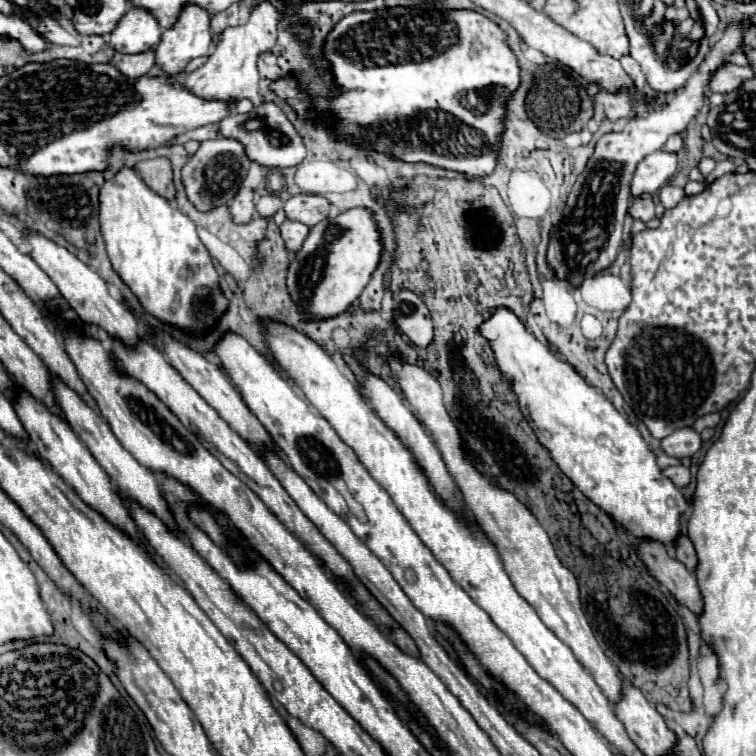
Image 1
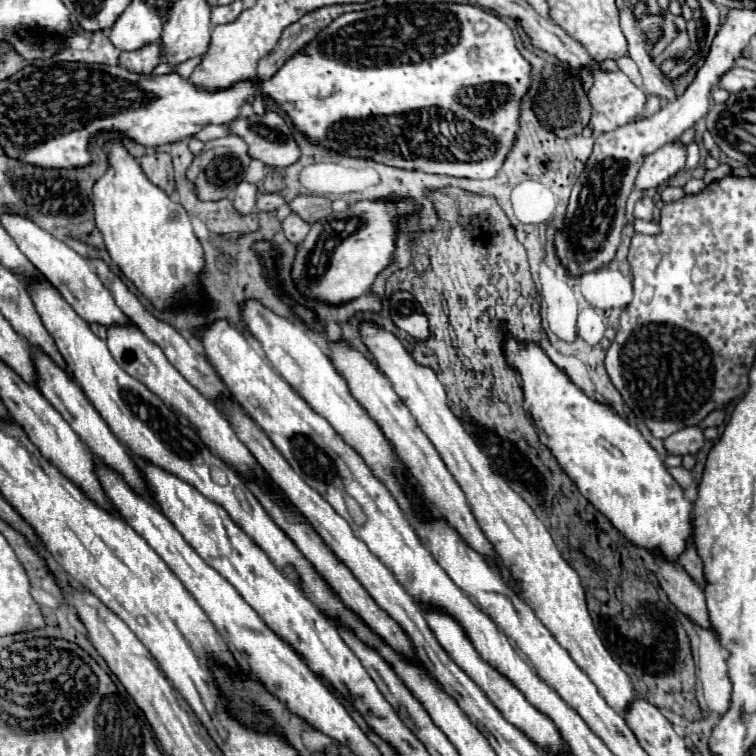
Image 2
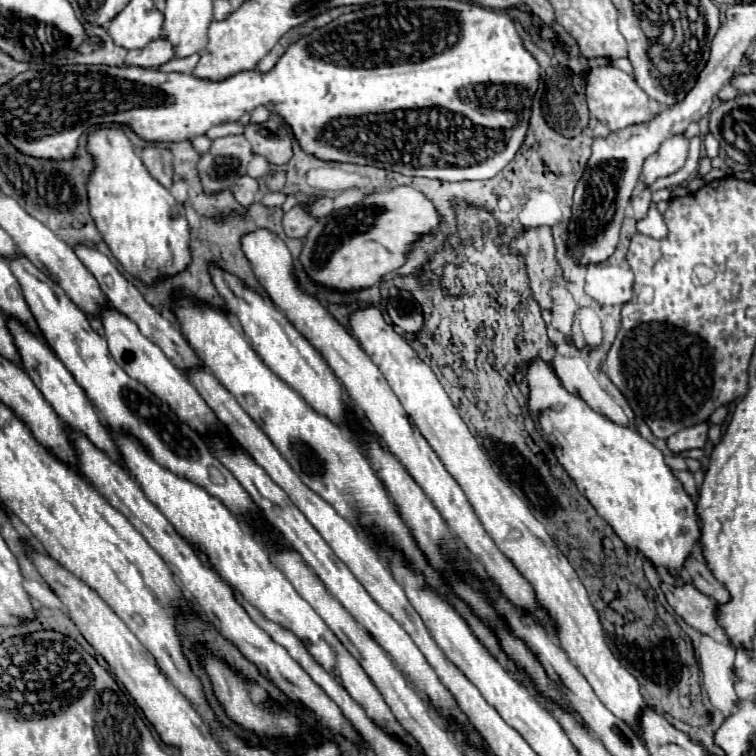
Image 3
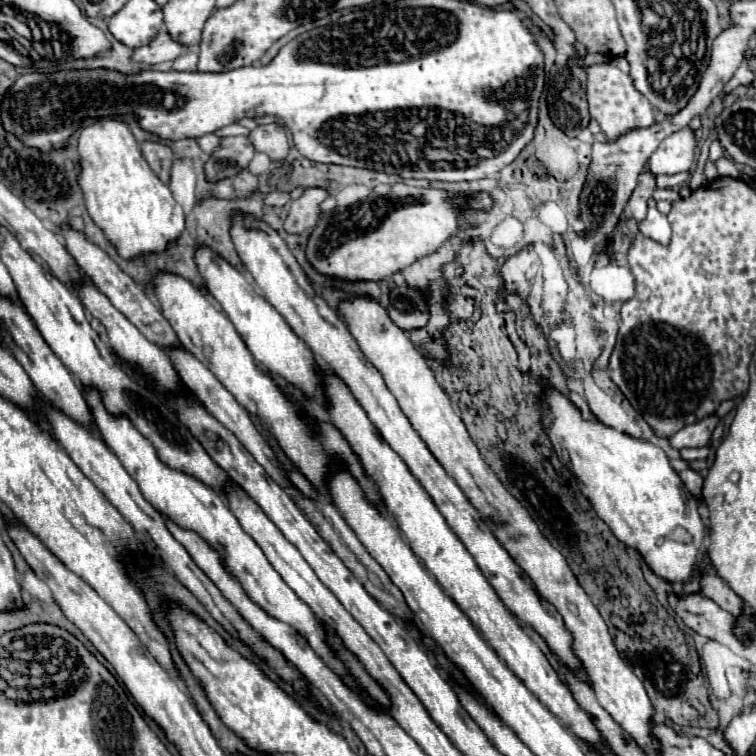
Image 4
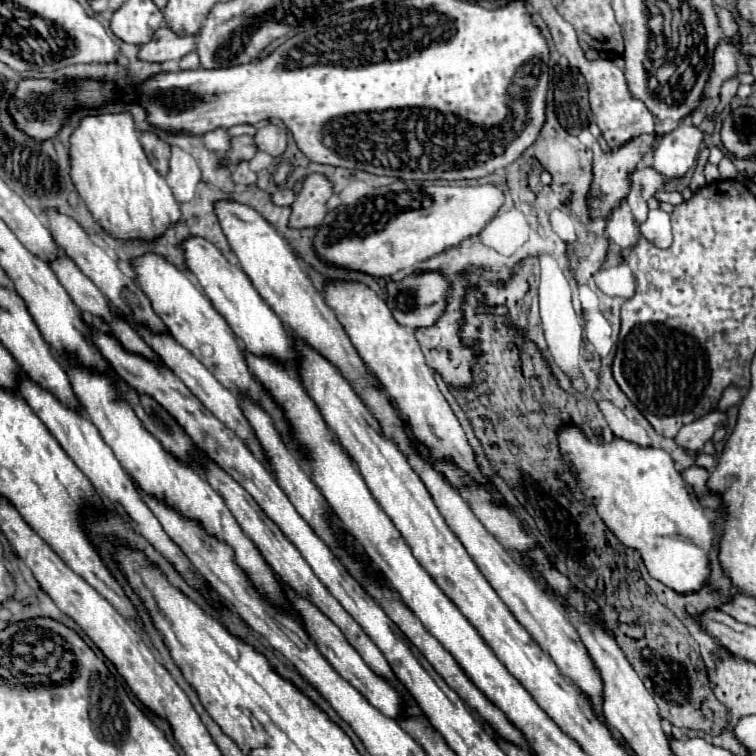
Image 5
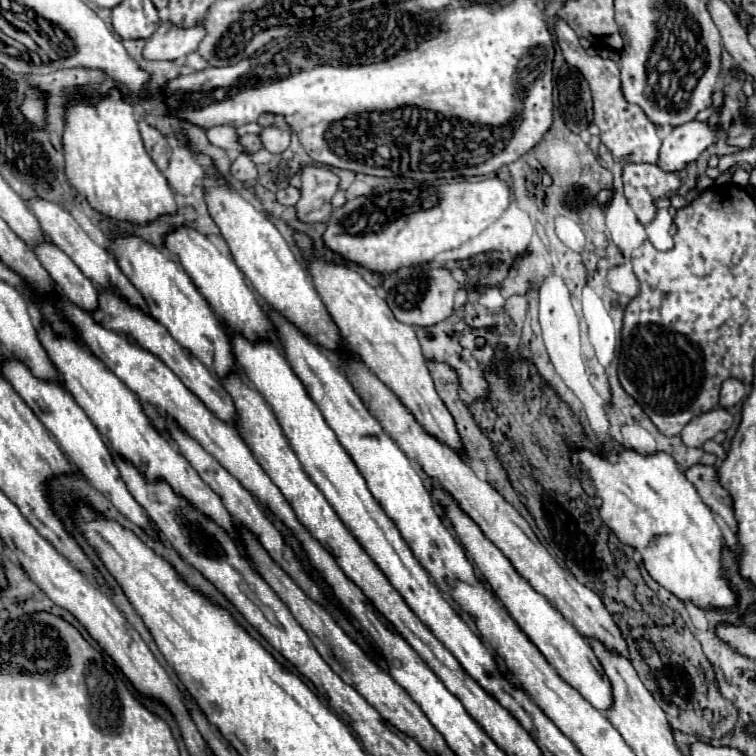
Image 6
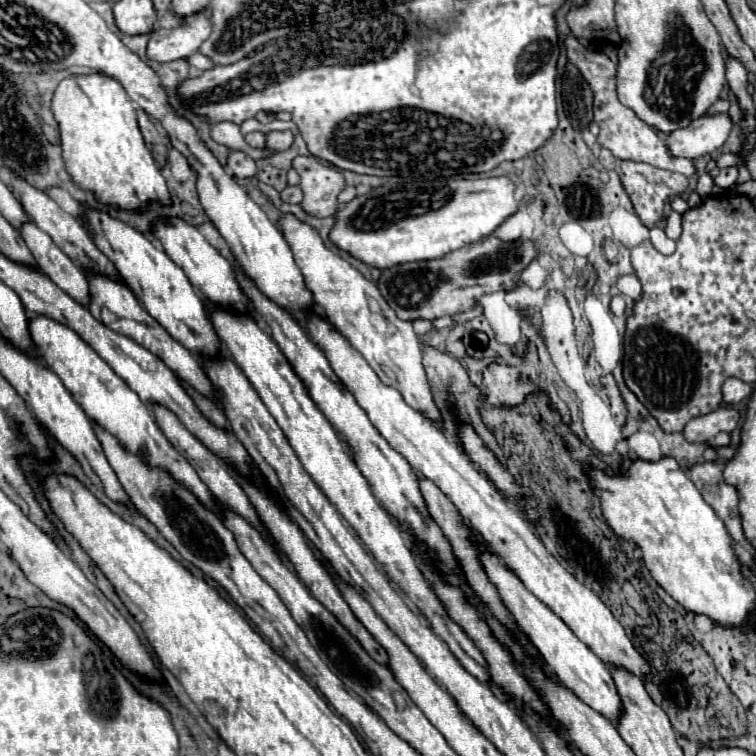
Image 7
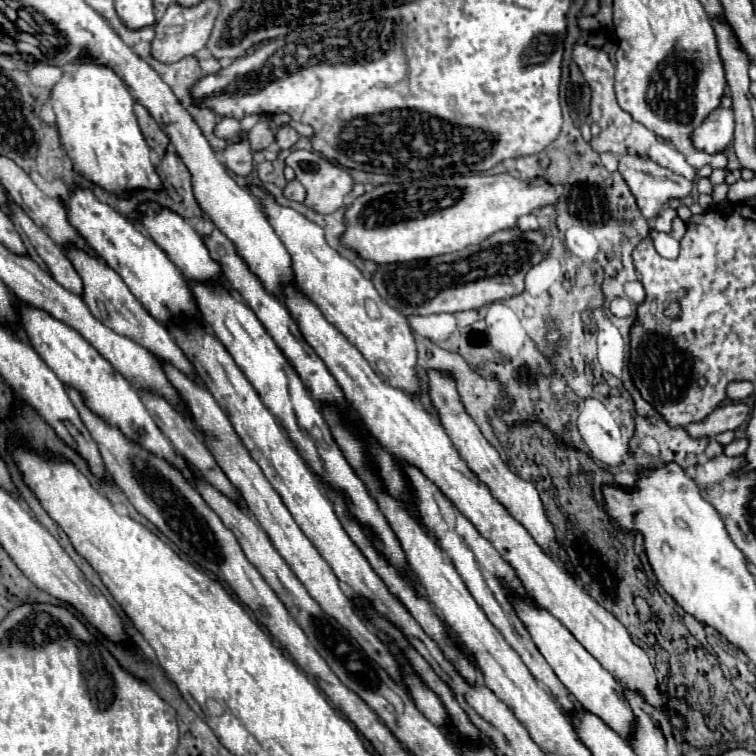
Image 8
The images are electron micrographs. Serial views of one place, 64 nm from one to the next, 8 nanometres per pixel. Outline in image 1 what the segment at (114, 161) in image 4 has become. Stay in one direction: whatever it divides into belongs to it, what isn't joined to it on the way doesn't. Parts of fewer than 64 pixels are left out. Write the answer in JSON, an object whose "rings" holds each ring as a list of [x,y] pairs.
{"rings":[[[122,166],[110,180],[100,186],[100,230],[106,242],[108,258],[120,278],[130,286],[140,304],[158,320],[184,328],[192,334],[208,332],[220,314],[224,314],[228,302],[218,288],[218,274],[212,266],[212,258],[206,246],[200,242],[196,234],[194,222],[172,206],[166,198],[156,194],[146,182],[140,178],[136,168]]]}

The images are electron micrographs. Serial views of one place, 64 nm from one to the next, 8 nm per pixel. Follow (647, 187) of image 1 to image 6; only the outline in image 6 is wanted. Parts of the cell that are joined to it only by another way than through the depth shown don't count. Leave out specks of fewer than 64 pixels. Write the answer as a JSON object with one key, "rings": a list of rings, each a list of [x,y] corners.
{"rings":[[[698,120],[686,122],[684,126],[676,126],[662,142],[658,166],[662,170],[680,172],[716,142],[718,126],[710,126],[708,122]]]}

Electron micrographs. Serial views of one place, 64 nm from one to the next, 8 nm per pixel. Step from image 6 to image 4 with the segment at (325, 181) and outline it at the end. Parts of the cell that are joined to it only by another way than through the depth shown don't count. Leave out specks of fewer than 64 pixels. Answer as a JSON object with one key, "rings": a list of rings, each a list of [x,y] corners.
{"rings":[[[322,186],[304,188],[304,194],[290,204],[288,218],[284,222],[286,232],[290,234],[310,234],[322,214],[320,204],[328,198],[328,190]]]}

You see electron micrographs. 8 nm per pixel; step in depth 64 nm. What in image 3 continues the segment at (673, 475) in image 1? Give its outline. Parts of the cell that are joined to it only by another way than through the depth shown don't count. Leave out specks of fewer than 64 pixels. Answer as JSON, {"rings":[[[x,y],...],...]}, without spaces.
{"rings":[[[674,470],[674,474],[676,474],[676,478],[682,482],[684,490],[686,490],[690,496],[696,496],[696,494],[698,494],[698,486],[696,486],[696,480],[694,480],[694,476],[692,476],[690,470],[684,470],[684,472]]]}

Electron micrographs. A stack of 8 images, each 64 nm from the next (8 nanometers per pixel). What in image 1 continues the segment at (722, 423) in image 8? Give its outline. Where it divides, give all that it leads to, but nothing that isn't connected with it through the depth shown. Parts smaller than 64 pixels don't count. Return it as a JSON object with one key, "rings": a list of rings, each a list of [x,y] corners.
{"rings":[[[680,428],[662,440],[662,450],[668,456],[694,456],[702,446],[702,438],[694,428]]]}

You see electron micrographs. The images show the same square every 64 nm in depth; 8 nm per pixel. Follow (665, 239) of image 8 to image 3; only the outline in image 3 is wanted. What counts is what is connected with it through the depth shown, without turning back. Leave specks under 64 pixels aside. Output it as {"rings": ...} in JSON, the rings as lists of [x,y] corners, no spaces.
{"rings":[[[656,204],[650,206],[648,210],[648,216],[644,220],[638,222],[638,232],[640,234],[646,234],[650,238],[656,238],[656,240],[662,240],[668,236],[668,228],[666,228],[666,222],[664,222],[664,216],[656,210]]]}

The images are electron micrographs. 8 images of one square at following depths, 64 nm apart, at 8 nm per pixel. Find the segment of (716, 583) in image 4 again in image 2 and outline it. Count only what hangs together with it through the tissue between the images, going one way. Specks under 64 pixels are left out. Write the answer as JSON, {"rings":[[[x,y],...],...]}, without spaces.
{"rings":[[[688,542],[688,548],[684,550],[684,554],[678,558],[678,564],[684,566],[684,570],[690,574],[690,578],[700,584],[702,588],[706,586],[706,578],[704,578],[704,564],[700,560],[700,556],[696,554],[696,548],[692,546],[692,542]]]}

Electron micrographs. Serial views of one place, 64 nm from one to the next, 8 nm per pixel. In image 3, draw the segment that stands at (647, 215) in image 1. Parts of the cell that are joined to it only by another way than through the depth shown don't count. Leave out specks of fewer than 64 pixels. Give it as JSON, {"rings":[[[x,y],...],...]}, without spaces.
{"rings":[[[642,186],[642,190],[636,190],[636,194],[630,200],[630,208],[632,208],[632,214],[636,220],[642,220],[646,216],[650,202],[652,202],[650,186]]]}

